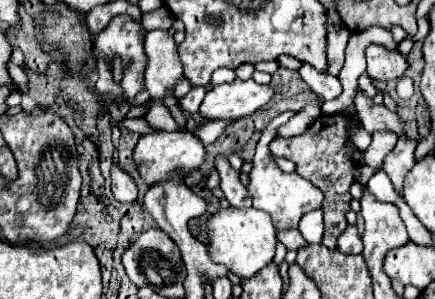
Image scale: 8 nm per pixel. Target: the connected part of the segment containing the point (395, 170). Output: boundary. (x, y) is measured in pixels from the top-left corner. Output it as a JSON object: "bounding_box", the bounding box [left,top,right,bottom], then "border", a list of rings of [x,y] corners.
{"bounding_box":[368,137,418,193],"border":[[[410,137],[398,139],[398,143],[394,145],[394,149],[386,155],[384,165],[380,169],[370,169],[368,175],[374,175],[376,171],[384,171],[390,177],[390,181],[394,183],[396,191],[402,193],[404,177],[412,169],[412,165],[416,163],[416,159],[414,159],[416,145],[418,145],[418,139],[410,139]]]}

